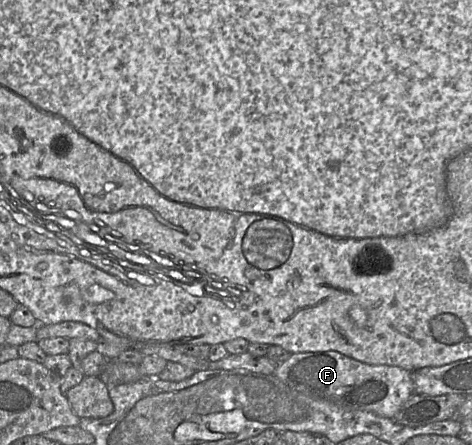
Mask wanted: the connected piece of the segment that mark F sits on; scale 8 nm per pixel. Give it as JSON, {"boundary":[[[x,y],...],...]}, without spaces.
{"boundary":[[[337,351],[292,353],[287,360],[277,364],[273,375],[290,388],[310,397],[327,399],[346,408],[373,412],[390,419],[414,393],[412,372],[397,366],[366,364]]]}

